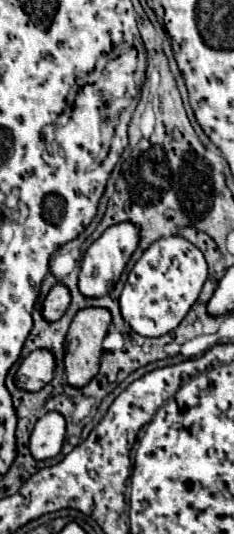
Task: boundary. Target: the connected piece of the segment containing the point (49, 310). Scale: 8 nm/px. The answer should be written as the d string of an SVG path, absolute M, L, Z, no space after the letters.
M57 283L57 285L49 291L49 295L45 297L41 315L45 317L45 321L59 321L59 319L63 317L63 313L67 311L69 301L71 301L71 297L69 297L67 287Z

